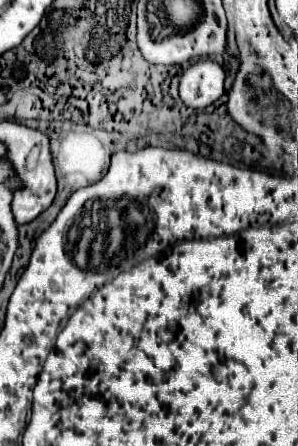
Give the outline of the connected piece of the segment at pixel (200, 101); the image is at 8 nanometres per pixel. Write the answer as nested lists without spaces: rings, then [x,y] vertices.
[[[201,58],[197,64],[193,64],[183,72],[179,96],[183,104],[189,108],[195,110],[207,108],[209,104],[221,98],[223,80],[225,80],[223,68],[209,58]]]

